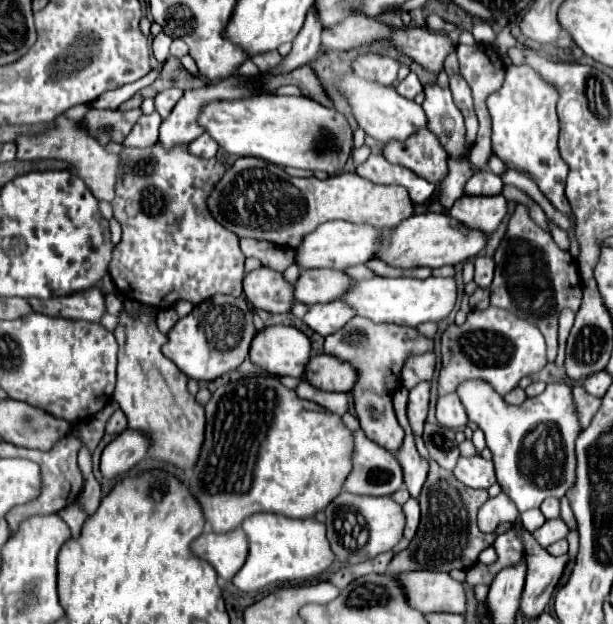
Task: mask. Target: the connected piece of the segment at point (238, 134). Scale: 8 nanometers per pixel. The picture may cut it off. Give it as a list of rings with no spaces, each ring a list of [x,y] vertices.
[[[267,96],[241,98],[231,102],[211,102],[199,116],[199,124],[235,156],[255,156],[279,166],[323,170],[329,176],[343,170],[353,150],[353,130],[347,118],[335,108],[321,106],[307,96]]]

